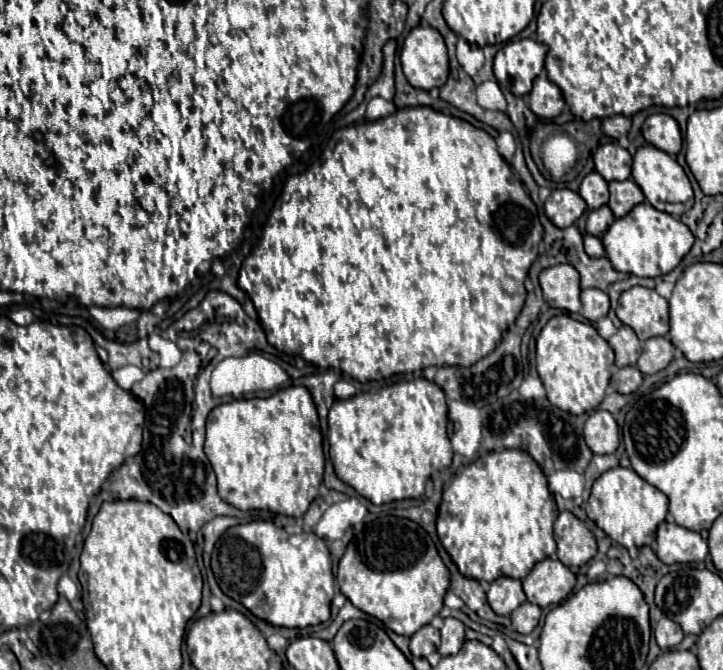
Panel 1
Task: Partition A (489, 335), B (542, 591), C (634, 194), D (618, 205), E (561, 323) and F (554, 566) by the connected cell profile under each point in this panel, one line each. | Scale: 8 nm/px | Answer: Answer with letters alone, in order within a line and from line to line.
A
B F
C D
E

